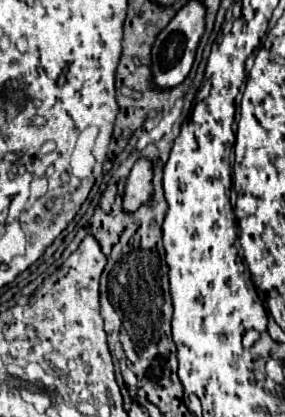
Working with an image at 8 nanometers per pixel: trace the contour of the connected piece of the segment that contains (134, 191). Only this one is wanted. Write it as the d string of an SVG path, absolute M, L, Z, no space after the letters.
M138 158L138 162L134 164L128 182L126 182L126 190L122 194L122 208L124 212L132 214L136 212L142 204L152 200L154 194L154 186L152 186L152 160L150 158Z

